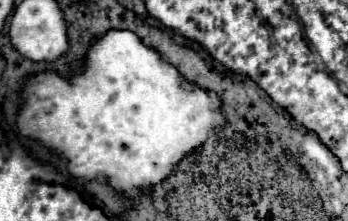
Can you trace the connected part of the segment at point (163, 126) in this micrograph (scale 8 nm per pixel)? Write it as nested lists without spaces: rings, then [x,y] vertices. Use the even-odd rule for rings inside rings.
[[[108,30],[108,32],[88,50],[88,54],[86,54],[86,72],[84,72],[82,76],[72,76],[70,80],[64,80],[64,78],[58,76],[56,72],[50,72],[50,74],[36,74],[36,76],[30,76],[30,78],[26,80],[26,86],[24,86],[24,108],[20,110],[20,114],[17,116],[17,124],[19,134],[22,138],[46,144],[46,146],[50,146],[52,150],[64,154],[66,160],[68,160],[68,170],[70,170],[72,176],[76,176],[76,178],[86,178],[86,180],[96,178],[96,176],[104,176],[112,188],[116,188],[116,190],[130,190],[130,192],[136,194],[136,190],[138,190],[140,186],[150,188],[150,186],[154,186],[154,184],[158,184],[158,182],[164,182],[166,176],[170,174],[170,170],[172,170],[186,154],[190,154],[192,150],[196,150],[198,146],[202,146],[202,144],[206,142],[208,134],[210,134],[216,126],[220,126],[220,112],[218,112],[218,108],[220,108],[220,100],[218,100],[218,96],[216,96],[214,92],[202,90],[202,88],[198,88],[196,84],[190,84],[188,80],[184,80],[184,78],[178,74],[178,70],[176,70],[174,66],[170,66],[168,62],[164,62],[162,56],[160,56],[156,50],[144,46],[144,44],[140,42],[140,38],[138,38],[134,32],[128,32],[128,30]]]

